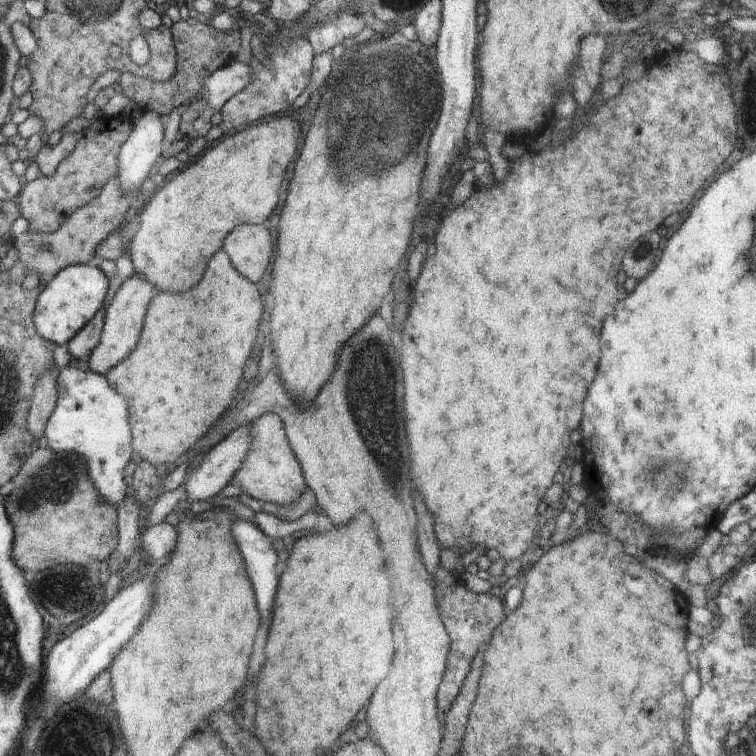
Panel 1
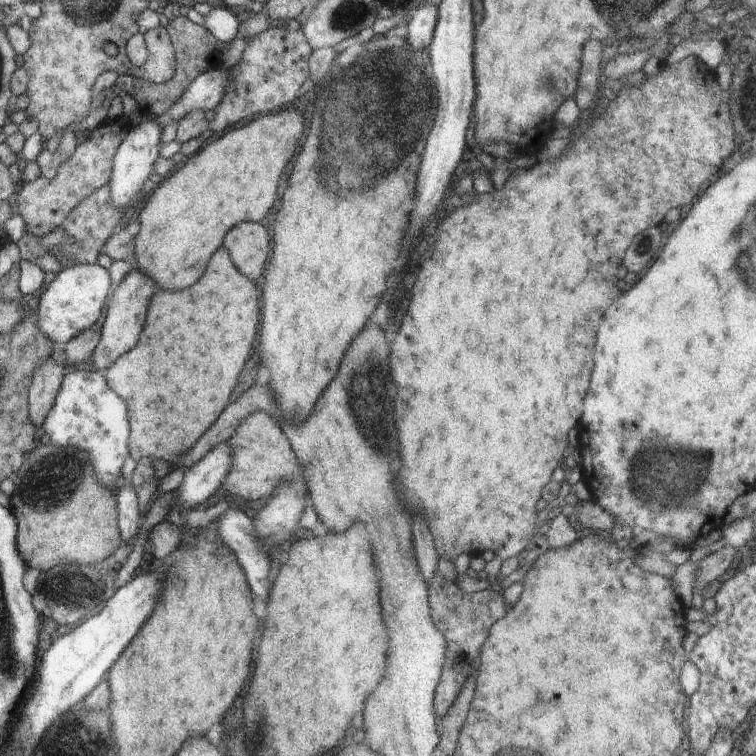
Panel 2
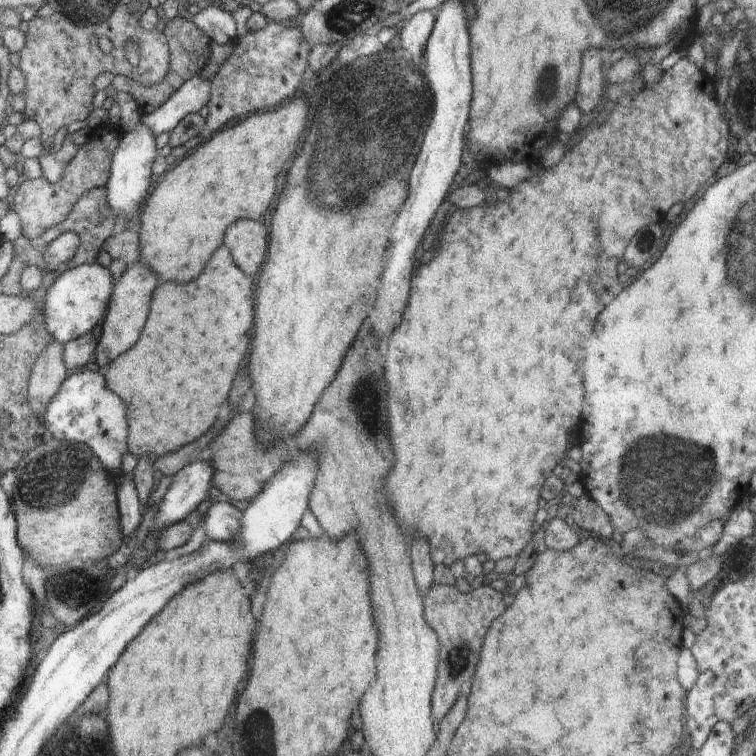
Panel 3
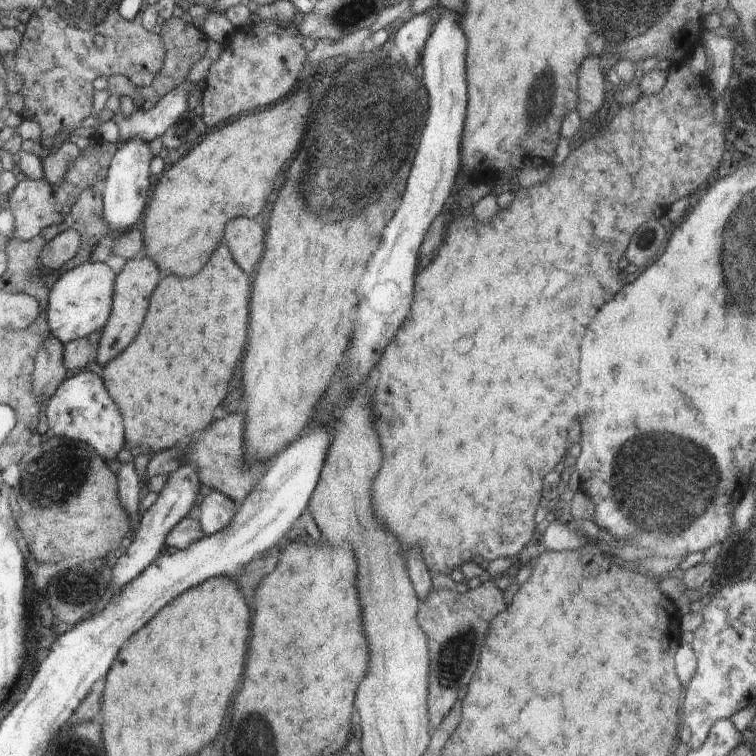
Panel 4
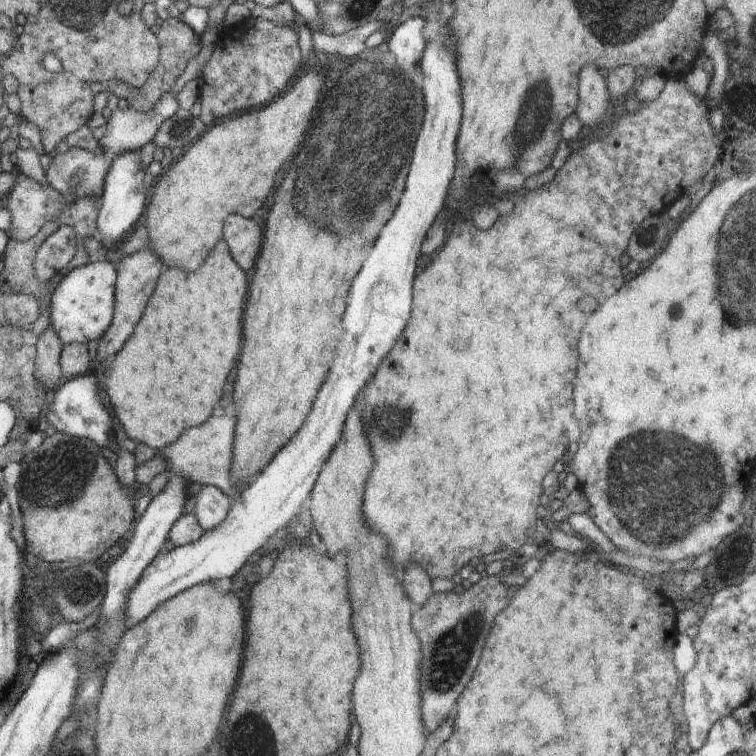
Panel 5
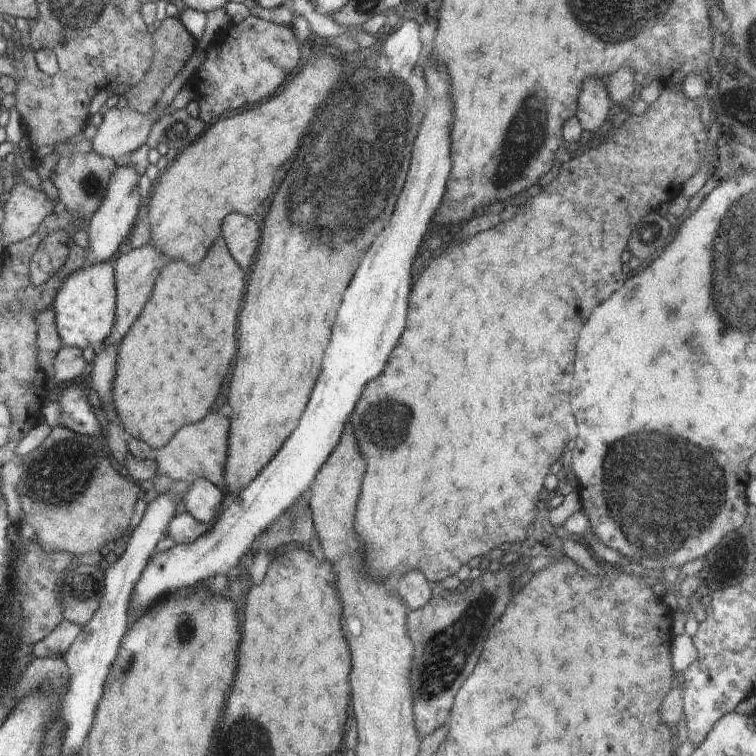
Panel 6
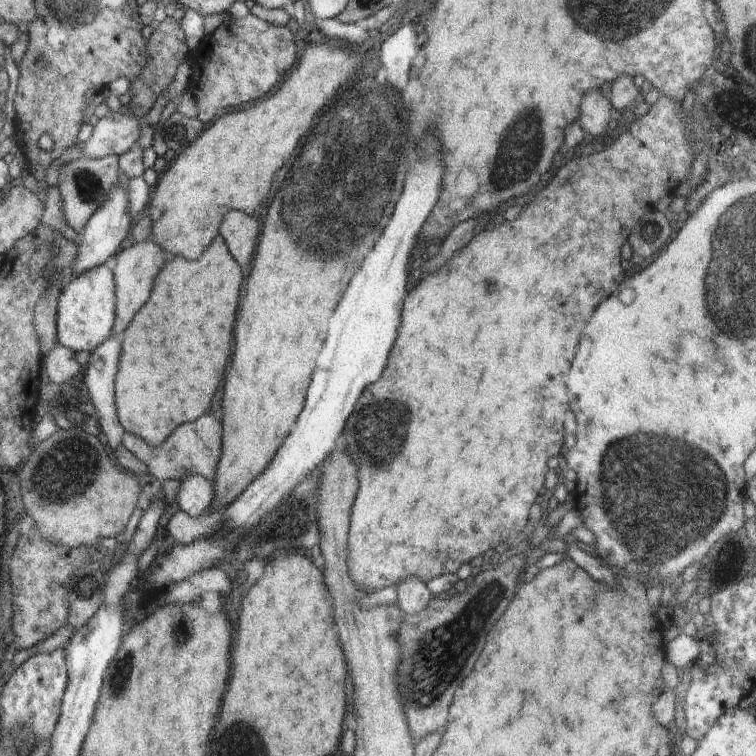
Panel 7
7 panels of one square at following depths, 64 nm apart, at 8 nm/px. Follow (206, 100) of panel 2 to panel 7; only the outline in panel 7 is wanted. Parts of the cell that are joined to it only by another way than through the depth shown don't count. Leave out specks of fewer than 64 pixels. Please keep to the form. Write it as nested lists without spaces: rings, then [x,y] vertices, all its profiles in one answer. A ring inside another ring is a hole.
[[[111,112],[111,116],[99,120],[92,130],[92,136],[82,143],[82,156],[100,159],[125,154],[140,137],[139,121],[134,116]]]

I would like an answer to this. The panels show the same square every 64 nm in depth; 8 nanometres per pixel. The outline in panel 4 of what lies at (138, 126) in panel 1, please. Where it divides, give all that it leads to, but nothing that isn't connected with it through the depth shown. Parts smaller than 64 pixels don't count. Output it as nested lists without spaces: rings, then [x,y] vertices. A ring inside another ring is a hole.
[[[131,139],[120,142],[117,152],[109,165],[107,176],[100,187],[103,199],[103,222],[109,230],[128,232],[131,226],[144,216],[148,201],[150,200],[150,183],[153,180],[149,170],[151,154],[149,143],[143,139]]]

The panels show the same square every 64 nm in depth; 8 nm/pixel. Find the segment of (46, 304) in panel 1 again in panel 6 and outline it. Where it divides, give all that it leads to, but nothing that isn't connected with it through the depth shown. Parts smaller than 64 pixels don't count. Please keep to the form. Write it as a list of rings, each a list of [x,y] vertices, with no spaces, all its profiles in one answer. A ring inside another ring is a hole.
[[[112,261],[86,263],[74,274],[64,277],[63,284],[54,297],[54,318],[63,346],[94,348],[99,350],[112,332],[116,320],[115,272]]]

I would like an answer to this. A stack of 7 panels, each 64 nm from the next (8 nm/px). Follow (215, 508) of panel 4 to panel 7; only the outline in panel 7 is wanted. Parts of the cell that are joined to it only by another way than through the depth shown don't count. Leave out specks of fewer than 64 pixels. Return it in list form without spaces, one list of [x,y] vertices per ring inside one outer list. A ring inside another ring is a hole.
[[[186,474],[180,481],[176,492],[176,502],[180,511],[186,512],[192,518],[200,518],[208,514],[214,502],[214,484],[199,474]]]

